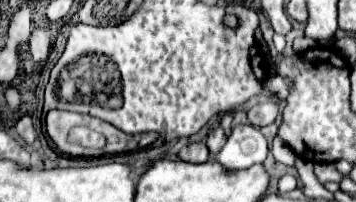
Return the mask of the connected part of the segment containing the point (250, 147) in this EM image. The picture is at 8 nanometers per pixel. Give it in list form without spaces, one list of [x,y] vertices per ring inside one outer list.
[[[240,124],[232,128],[226,146],[218,152],[216,160],[230,170],[250,168],[252,164],[262,164],[268,156],[268,142],[264,134],[250,124]]]

